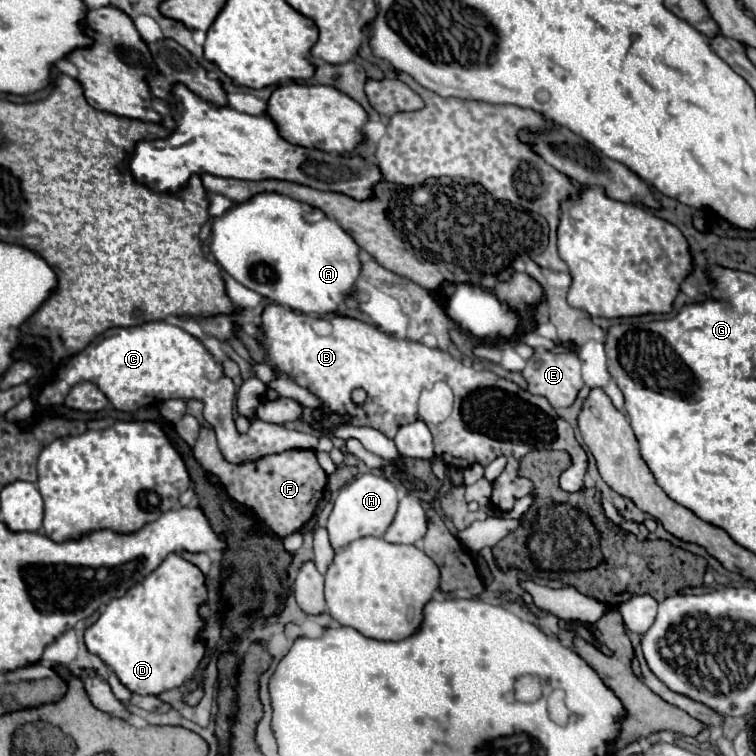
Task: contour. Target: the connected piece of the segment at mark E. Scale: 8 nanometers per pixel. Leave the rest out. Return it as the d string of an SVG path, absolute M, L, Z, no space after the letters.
M536 351L522 375L528 381L530 393L546 397L554 409L560 409L570 407L584 387L580 367L582 361L574 353L554 355L550 351Z

